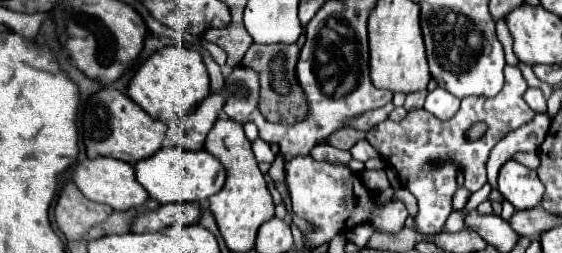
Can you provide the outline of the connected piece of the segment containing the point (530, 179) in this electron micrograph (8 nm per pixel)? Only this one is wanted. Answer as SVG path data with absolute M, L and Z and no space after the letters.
M509 160L501 166L497 184L499 184L499 192L517 210L527 210L537 206L545 192L545 186L537 178L537 172L515 160Z

